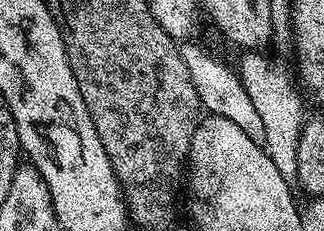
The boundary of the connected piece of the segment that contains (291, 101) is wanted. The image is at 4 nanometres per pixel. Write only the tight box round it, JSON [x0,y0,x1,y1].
[236,48,306,184]

